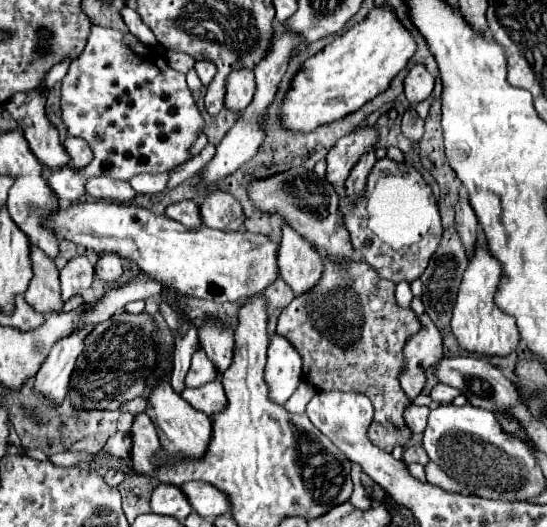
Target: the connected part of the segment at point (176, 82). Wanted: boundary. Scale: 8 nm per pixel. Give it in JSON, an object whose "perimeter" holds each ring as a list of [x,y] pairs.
{"perimeter":[[[99,25],[91,27],[83,53],[73,59],[67,77],[61,81],[61,113],[69,135],[85,139],[95,153],[95,159],[81,171],[61,169],[47,177],[47,185],[61,203],[73,203],[85,195],[83,183],[87,177],[103,173],[113,179],[131,179],[137,173],[163,173],[181,165],[187,161],[189,147],[203,127],[203,117],[191,97],[183,73],[171,69],[163,55],[143,45],[131,33],[123,35],[121,31]]]}

